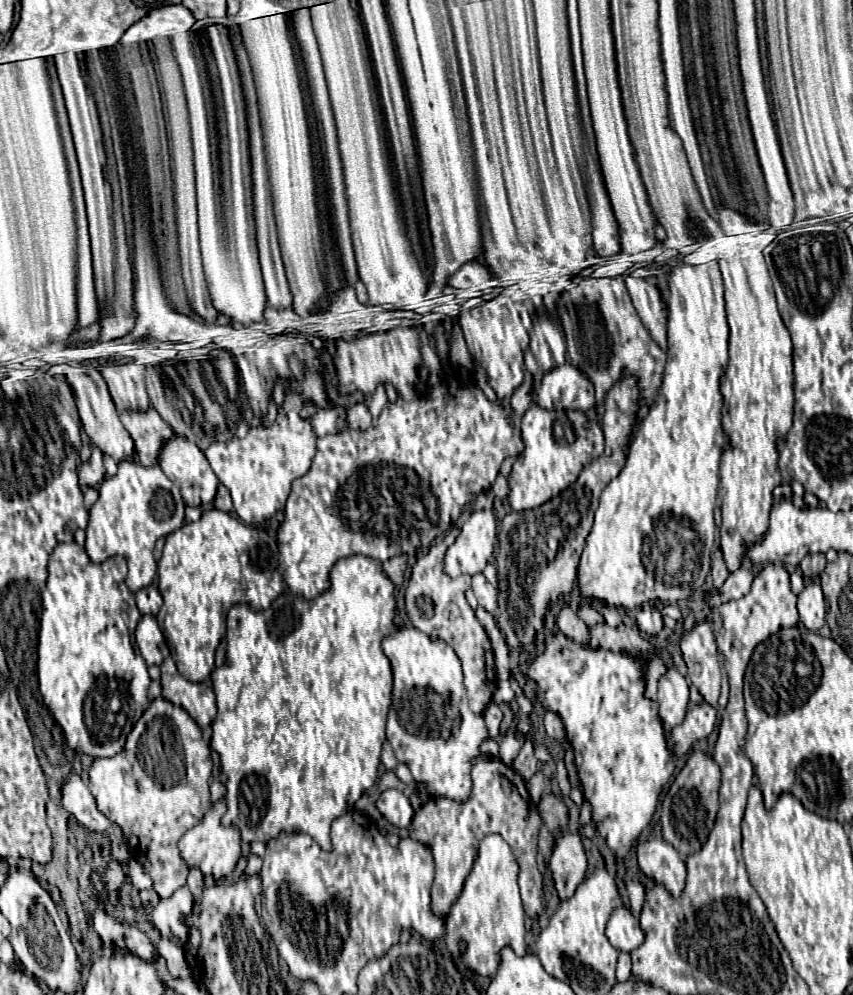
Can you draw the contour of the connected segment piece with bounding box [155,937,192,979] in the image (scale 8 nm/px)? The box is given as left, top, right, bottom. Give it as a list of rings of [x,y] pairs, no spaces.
[[[161,937],[157,939],[155,947],[157,947],[159,955],[163,955],[167,959],[167,967],[173,977],[185,979],[192,976],[183,948],[175,947],[171,941],[161,939]]]

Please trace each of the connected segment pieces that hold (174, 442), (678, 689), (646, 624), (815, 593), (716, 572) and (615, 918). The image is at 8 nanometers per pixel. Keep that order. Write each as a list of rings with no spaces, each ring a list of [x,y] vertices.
[[[175,435],[173,439],[169,439],[163,445],[163,449],[161,449],[159,465],[161,465],[163,473],[179,487],[185,505],[189,505],[189,507],[201,507],[201,505],[209,505],[215,499],[219,479],[213,473],[213,469],[209,467],[209,461],[203,455],[203,451],[195,443],[191,443],[189,439],[179,437],[179,435]]]
[[[667,667],[667,671],[661,675],[657,701],[665,729],[671,729],[683,721],[689,703],[689,687],[685,677],[675,667]]]
[[[654,606],[653,609],[641,609],[637,613],[637,627],[643,635],[657,635],[663,629],[663,615],[661,614],[660,607]]]
[[[817,581],[805,585],[805,589],[799,593],[797,609],[799,609],[801,623],[807,629],[819,631],[825,625],[825,599],[823,599],[821,585]]]
[[[717,549],[713,555],[711,555],[713,559],[713,563],[711,563],[711,577],[713,577],[713,585],[715,587],[721,587],[723,585],[723,581],[727,579],[727,575],[729,575],[729,571],[727,571],[727,565],[725,565],[725,559],[723,559],[723,555],[721,555],[721,551]]]
[[[617,905],[613,909],[613,913],[607,921],[605,935],[617,951],[625,951],[625,953],[631,953],[633,949],[637,949],[641,945],[641,941],[645,939],[645,935],[641,933],[639,921],[623,905]]]

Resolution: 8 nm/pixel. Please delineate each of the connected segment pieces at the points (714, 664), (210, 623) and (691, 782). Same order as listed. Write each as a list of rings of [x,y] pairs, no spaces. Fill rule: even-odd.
[[[699,621],[679,643],[687,663],[687,675],[709,705],[717,705],[721,689],[721,667],[713,631],[707,621]]]
[[[205,511],[199,521],[183,525],[167,537],[159,559],[157,589],[163,597],[157,623],[171,657],[187,681],[201,683],[215,667],[215,649],[225,635],[225,613],[237,603],[247,603],[255,611],[267,609],[283,591],[277,541],[223,511]],[[243,551],[251,559],[247,567],[239,563]]]
[[[693,751],[669,787],[669,793],[661,801],[661,831],[663,839],[673,845],[683,857],[695,853],[705,843],[709,831],[713,829],[715,815],[719,809],[719,783],[721,771],[719,765],[703,755],[701,751]]]

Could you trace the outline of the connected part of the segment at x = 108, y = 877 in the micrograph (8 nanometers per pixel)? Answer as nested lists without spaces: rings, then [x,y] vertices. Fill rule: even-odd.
[[[117,861],[109,863],[109,865],[107,865],[107,871],[101,873],[101,883],[103,883],[105,893],[109,895],[111,901],[115,901],[115,899],[119,897],[119,889],[121,889],[121,883],[123,883],[123,881],[125,881],[123,869],[121,869],[121,865],[119,865]]]

